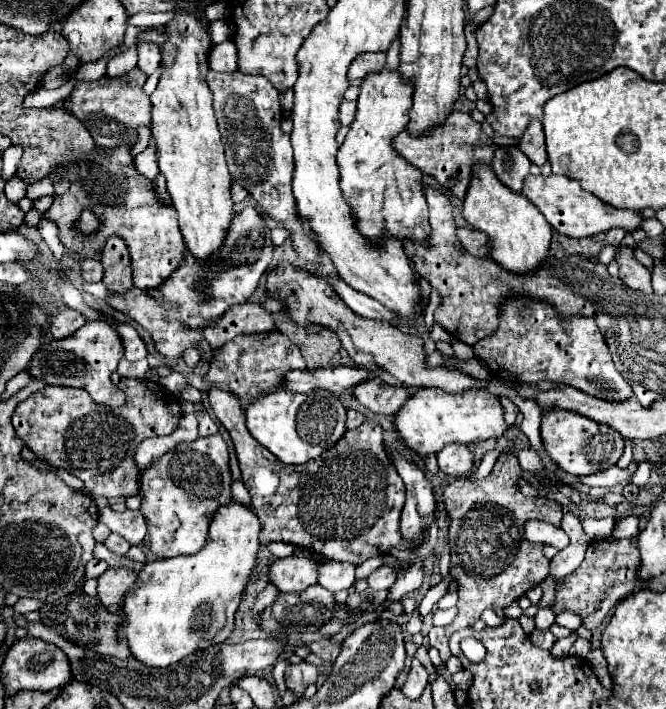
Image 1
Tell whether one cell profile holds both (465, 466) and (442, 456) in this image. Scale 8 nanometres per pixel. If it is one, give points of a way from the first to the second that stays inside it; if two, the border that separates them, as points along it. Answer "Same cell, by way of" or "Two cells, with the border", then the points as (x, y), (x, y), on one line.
Same cell, by way of (453, 464)

